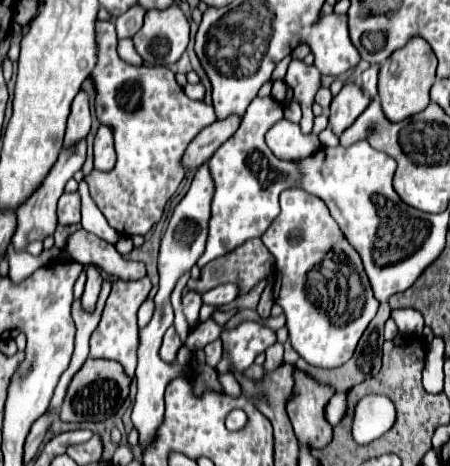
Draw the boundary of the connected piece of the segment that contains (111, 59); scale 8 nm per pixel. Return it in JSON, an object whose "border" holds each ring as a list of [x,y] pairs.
{"border":[[[96,22],[96,38],[98,38],[98,64],[92,72],[92,78],[96,82],[96,112],[98,120],[112,128],[114,132],[114,144],[118,162],[114,170],[101,173],[96,169],[85,177],[92,200],[100,208],[100,212],[106,216],[108,224],[120,232],[122,236],[134,236],[134,234],[148,234],[148,230],[162,218],[166,202],[174,196],[178,190],[186,168],[182,166],[182,156],[186,152],[186,146],[194,140],[194,136],[212,124],[216,120],[214,108],[204,102],[190,100],[184,90],[176,84],[174,72],[168,66],[132,66],[124,62],[116,52],[116,30],[112,22]]]}

